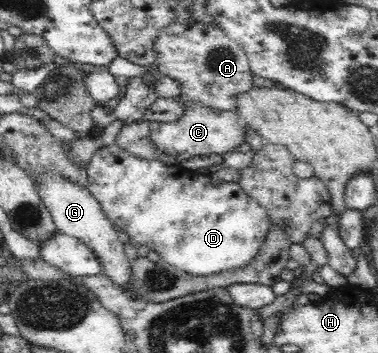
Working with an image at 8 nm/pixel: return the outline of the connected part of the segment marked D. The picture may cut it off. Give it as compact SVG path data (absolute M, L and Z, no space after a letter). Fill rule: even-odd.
M112 143L97 149L90 159L87 174L88 185L86 187L99 201L103 212L105 212L107 218L109 218L117 230L127 232L131 242L136 246L145 244L149 248L149 251L158 253L163 263L167 263L177 268L177 270L193 276L209 276L209 274L217 274L217 272L231 272L231 270L237 270L237 268L245 268L245 266L254 262L254 259L260 254L261 246L263 242L265 242L271 227L271 217L269 217L269 213L267 213L267 208L261 205L255 197L251 197L249 193L245 193L239 183L222 182L217 178L216 174L200 173L198 170L185 169L180 165L167 166L160 160L143 160L127 152L127 150L121 148L117 143Z

